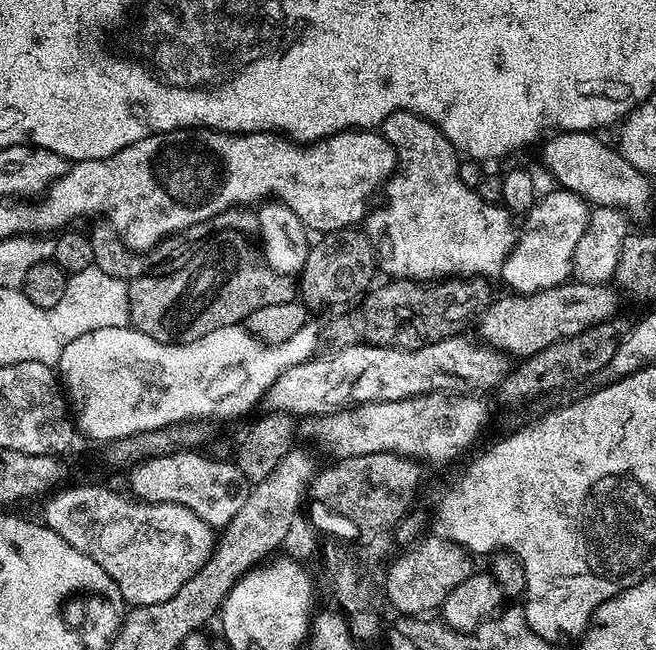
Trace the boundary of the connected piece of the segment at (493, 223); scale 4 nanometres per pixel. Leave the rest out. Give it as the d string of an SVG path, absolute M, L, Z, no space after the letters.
M395 112L385 118L382 134L396 151L398 163L396 171L388 177L383 189L384 208L378 209L376 213L373 211L367 217L366 231L369 237L378 241L383 271L385 268L389 272L387 275L392 278L421 282L499 277L504 271L504 263L518 243L518 230L516 234L516 224L512 221L513 213L500 204L486 202L477 189L462 180L456 149L429 120L413 112Z

